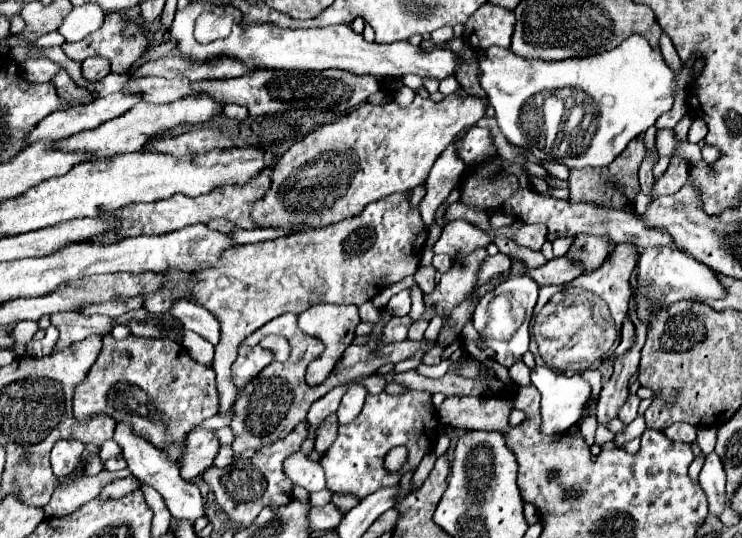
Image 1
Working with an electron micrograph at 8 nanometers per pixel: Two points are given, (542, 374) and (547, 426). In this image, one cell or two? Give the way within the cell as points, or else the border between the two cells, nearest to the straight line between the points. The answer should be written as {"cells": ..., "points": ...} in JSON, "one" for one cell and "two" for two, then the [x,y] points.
{"cells":"one","points":[[559,402]]}

